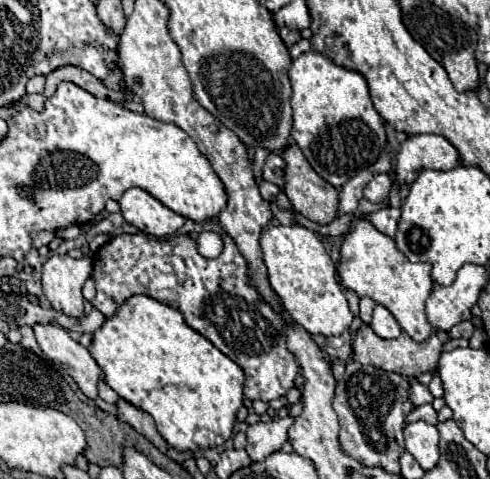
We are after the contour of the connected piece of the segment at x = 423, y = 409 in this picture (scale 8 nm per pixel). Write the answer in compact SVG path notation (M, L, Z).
M421 405L421 407L413 409L413 411L405 417L404 424L407 426L408 424L417 421L417 419L423 419L423 421L427 421L427 423L431 423L431 425L435 426L439 423L437 411L435 411L431 405Z

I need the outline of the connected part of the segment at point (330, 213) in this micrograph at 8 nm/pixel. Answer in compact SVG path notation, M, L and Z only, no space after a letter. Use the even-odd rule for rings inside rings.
M291 141L291 145L287 145L281 153L281 159L285 161L285 195L289 197L293 209L297 213L301 213L303 217L315 221L315 223L329 223L335 219L335 211L337 211L337 191L335 187L331 187L329 183L325 183L325 179L321 179L307 163L305 155L301 155L301 149L297 147L297 143Z

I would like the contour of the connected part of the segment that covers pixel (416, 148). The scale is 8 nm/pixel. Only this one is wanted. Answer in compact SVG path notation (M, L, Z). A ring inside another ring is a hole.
M413 135L399 145L395 181L389 193L389 203L393 207L401 205L399 187L411 185L421 169L447 171L459 165L457 149L441 135Z

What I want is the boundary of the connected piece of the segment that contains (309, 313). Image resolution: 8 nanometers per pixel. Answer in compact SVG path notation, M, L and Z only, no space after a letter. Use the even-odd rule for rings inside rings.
M301 225L265 227L261 233L261 249L271 287L297 325L305 327L311 335L321 333L325 337L341 335L349 329L353 315L339 283L335 281L335 265L313 231Z

